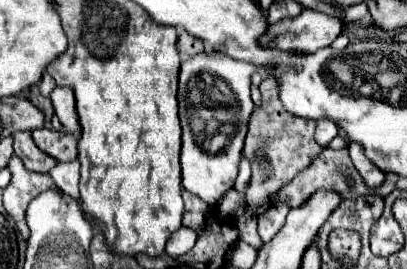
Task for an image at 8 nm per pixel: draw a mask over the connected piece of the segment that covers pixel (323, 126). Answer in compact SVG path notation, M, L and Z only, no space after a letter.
M321 119L317 121L315 130L316 142L318 142L322 148L326 148L328 142L330 142L332 138L338 136L338 129L338 126L329 119Z

